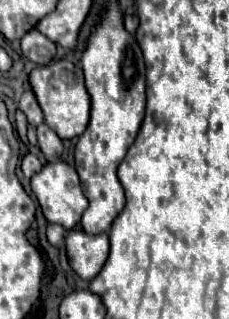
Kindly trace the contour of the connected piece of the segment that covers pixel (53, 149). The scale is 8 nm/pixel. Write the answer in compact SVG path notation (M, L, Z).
M46 124L38 126L38 146L44 152L46 160L60 160L62 154L62 142L54 130L50 130Z

